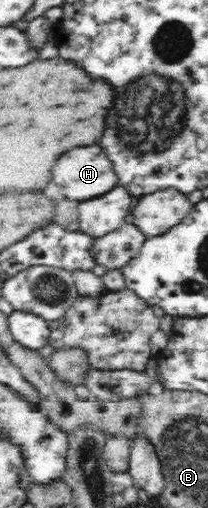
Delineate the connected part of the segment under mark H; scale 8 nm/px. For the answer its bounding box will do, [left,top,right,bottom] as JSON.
[52,145,118,202]

